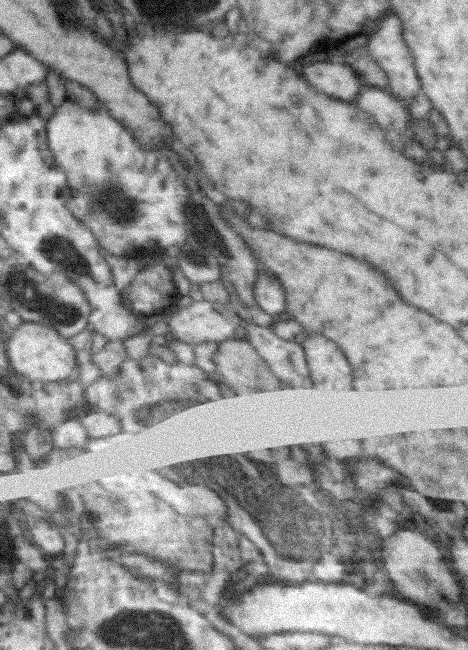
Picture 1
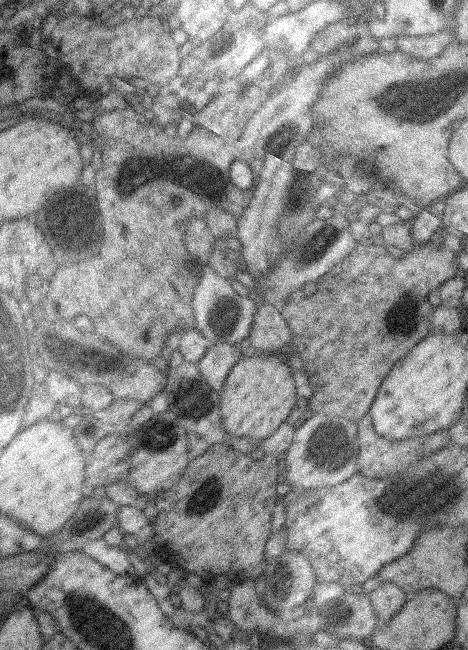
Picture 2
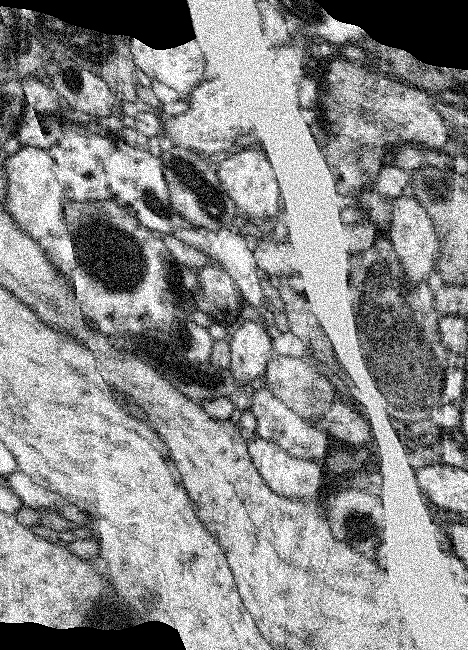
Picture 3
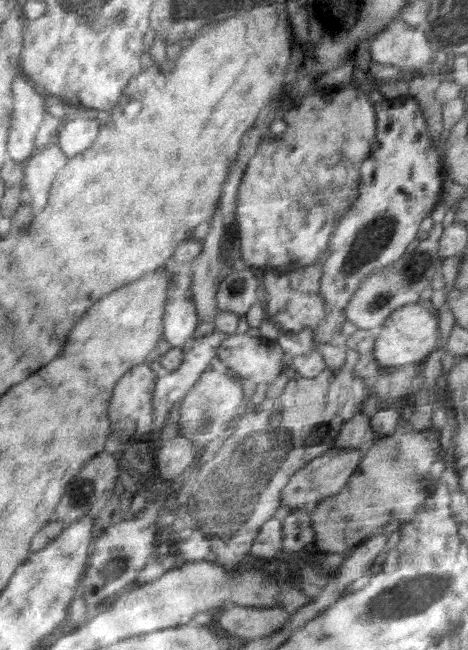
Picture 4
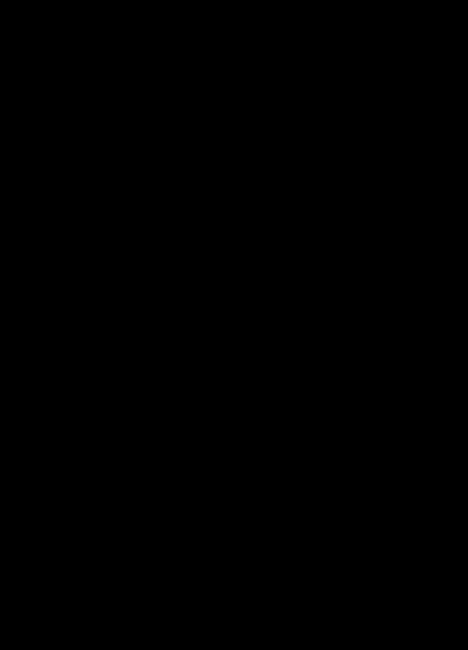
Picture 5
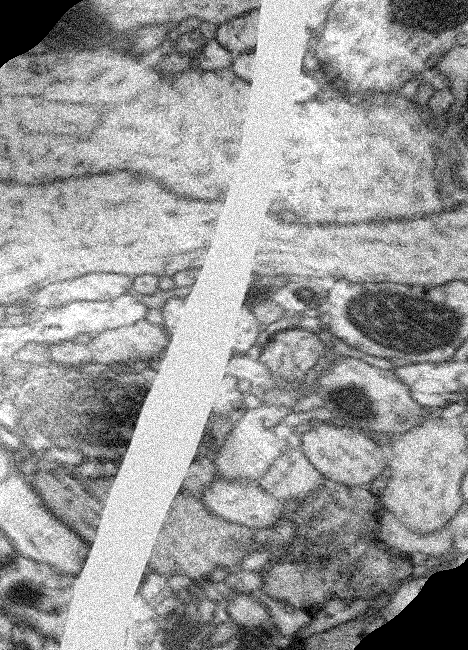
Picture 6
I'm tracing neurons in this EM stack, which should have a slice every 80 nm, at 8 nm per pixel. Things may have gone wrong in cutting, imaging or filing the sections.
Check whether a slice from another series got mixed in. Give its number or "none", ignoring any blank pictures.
2

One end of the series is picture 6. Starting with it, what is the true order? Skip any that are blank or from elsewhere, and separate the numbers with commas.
6, 3, 1, 4

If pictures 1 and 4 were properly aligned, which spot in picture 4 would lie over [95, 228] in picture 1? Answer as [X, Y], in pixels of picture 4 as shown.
[332, 228]

